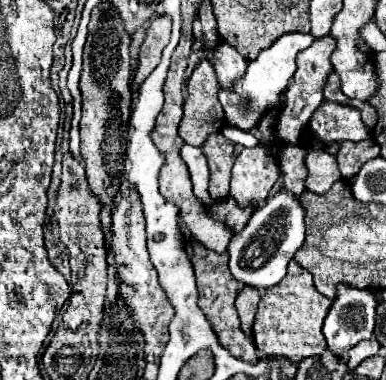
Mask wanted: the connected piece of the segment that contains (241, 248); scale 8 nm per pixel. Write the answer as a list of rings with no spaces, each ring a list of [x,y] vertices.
[[[274,188],[268,200],[252,214],[252,218],[240,232],[234,232],[228,244],[228,266],[232,276],[242,284],[254,286],[258,290],[276,286],[286,276],[288,262],[304,244],[304,216],[306,210],[302,208],[298,196],[294,196],[286,188]]]

